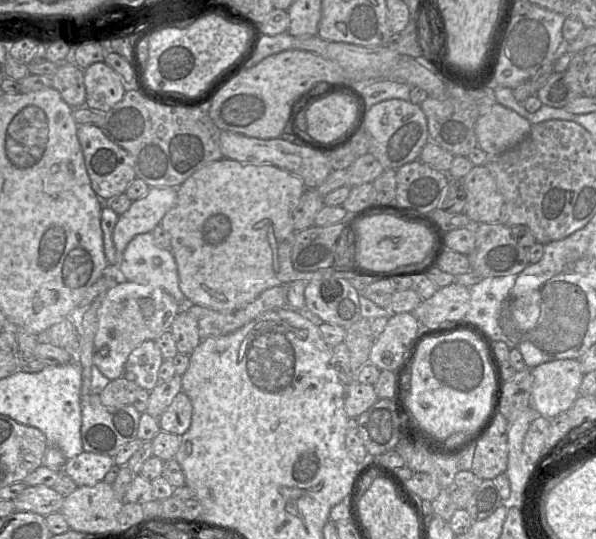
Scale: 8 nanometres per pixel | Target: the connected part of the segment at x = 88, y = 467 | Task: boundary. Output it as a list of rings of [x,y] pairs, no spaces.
[[[81,452],[76,457],[68,459],[63,467],[63,472],[75,484],[80,486],[95,486],[103,481],[105,475],[114,465],[114,457]]]

